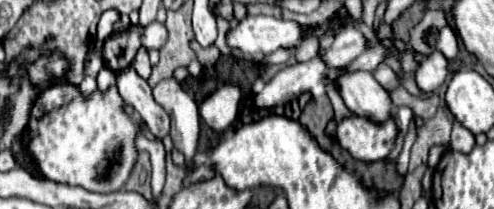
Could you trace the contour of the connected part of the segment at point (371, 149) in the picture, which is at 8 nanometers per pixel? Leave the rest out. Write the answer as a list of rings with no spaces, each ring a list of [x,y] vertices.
[[[344,117],[336,123],[338,143],[356,159],[378,161],[388,157],[394,147],[394,139],[400,135],[396,119],[388,119],[378,125],[366,117]]]

